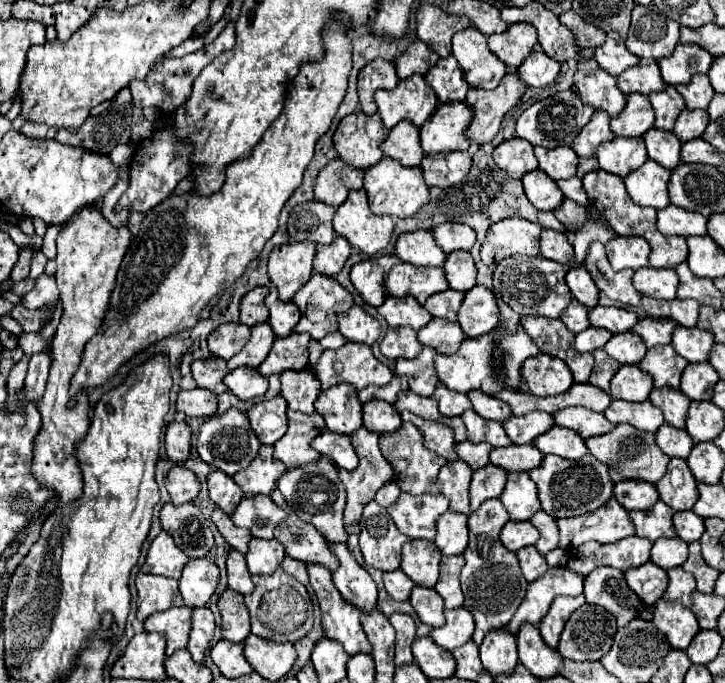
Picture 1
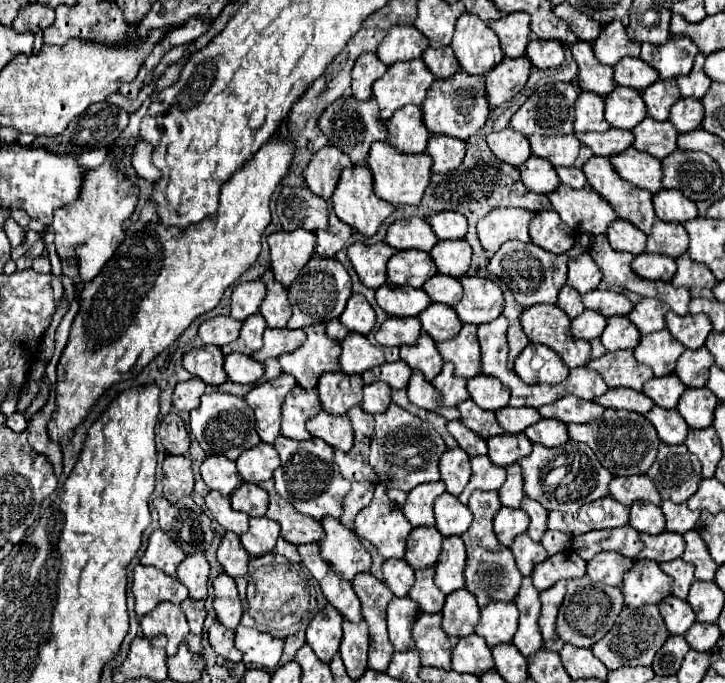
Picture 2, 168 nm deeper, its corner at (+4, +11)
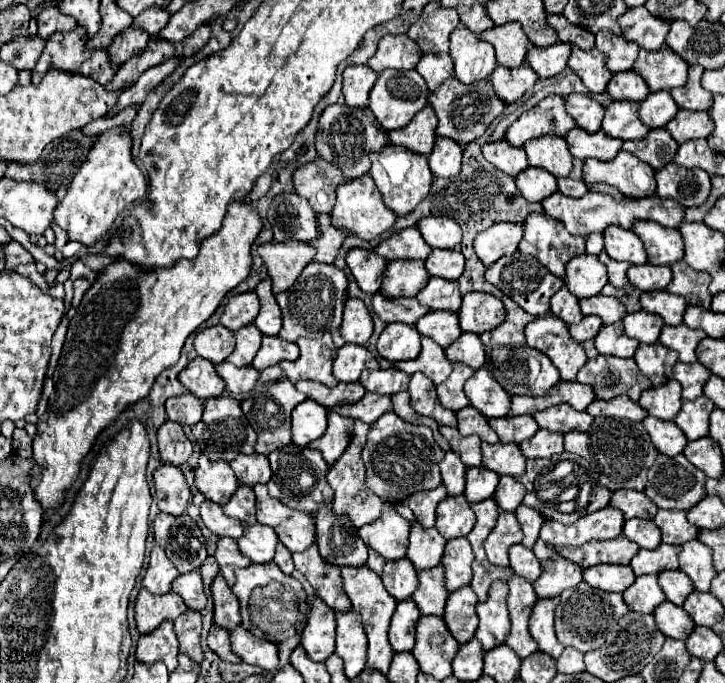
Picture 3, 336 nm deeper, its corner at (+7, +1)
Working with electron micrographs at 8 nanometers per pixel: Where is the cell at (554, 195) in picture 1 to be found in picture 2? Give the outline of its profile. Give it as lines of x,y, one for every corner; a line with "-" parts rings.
538,156
528,158
524,164
518,166
522,182
528,190
538,194
550,194
556,186
560,186
560,178
554,170
554,166

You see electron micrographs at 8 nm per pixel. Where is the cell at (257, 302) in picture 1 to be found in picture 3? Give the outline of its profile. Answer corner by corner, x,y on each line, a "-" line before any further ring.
243,292
233,298
229,298
225,312
221,316
221,324
229,330
239,330
253,322
253,318
259,314
259,298
255,292

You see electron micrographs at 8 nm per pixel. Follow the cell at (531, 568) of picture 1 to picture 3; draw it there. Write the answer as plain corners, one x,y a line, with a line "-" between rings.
513,544
509,548
509,560
515,574
523,576
529,582
535,582
541,574
541,562
533,554
533,550
525,548
523,544

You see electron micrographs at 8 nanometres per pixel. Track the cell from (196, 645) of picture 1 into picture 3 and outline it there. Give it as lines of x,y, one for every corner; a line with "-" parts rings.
195,610
183,612
175,620
175,634
179,638
179,652
187,654
197,664
203,662
203,650
199,644
201,636
201,614

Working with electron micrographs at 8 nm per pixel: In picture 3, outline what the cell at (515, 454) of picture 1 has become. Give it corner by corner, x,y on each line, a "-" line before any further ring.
481,444
483,452
483,466
497,472
499,476
521,476
525,472
527,458
519,450
517,444

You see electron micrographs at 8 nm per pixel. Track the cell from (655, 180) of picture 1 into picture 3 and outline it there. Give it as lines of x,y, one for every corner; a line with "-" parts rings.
619,152
613,160
585,160
585,182
605,182
629,198
647,198
655,194
655,170
629,152

